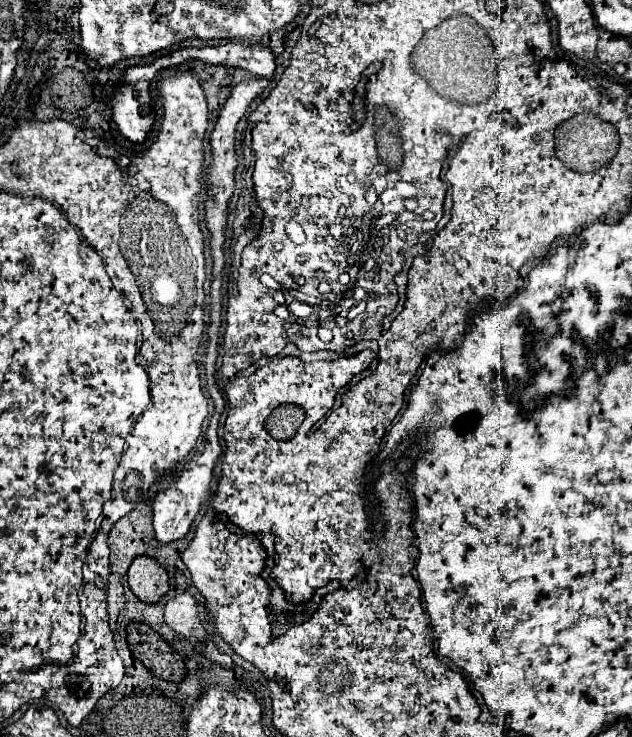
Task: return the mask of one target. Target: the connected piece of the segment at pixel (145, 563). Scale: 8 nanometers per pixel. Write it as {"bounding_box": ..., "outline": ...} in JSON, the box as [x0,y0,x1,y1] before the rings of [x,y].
{"bounding_box":[127,556,169,602],"outline":[[[137,556],[127,572],[127,582],[143,602],[157,602],[169,590],[165,568],[153,556]]]}

